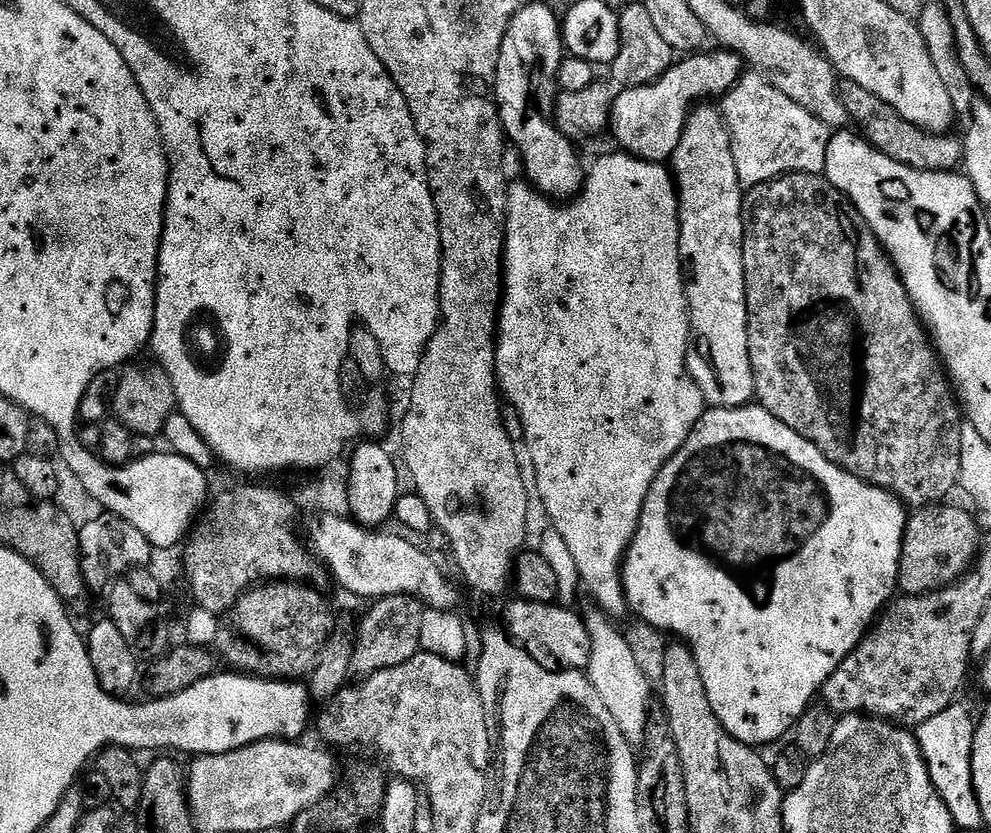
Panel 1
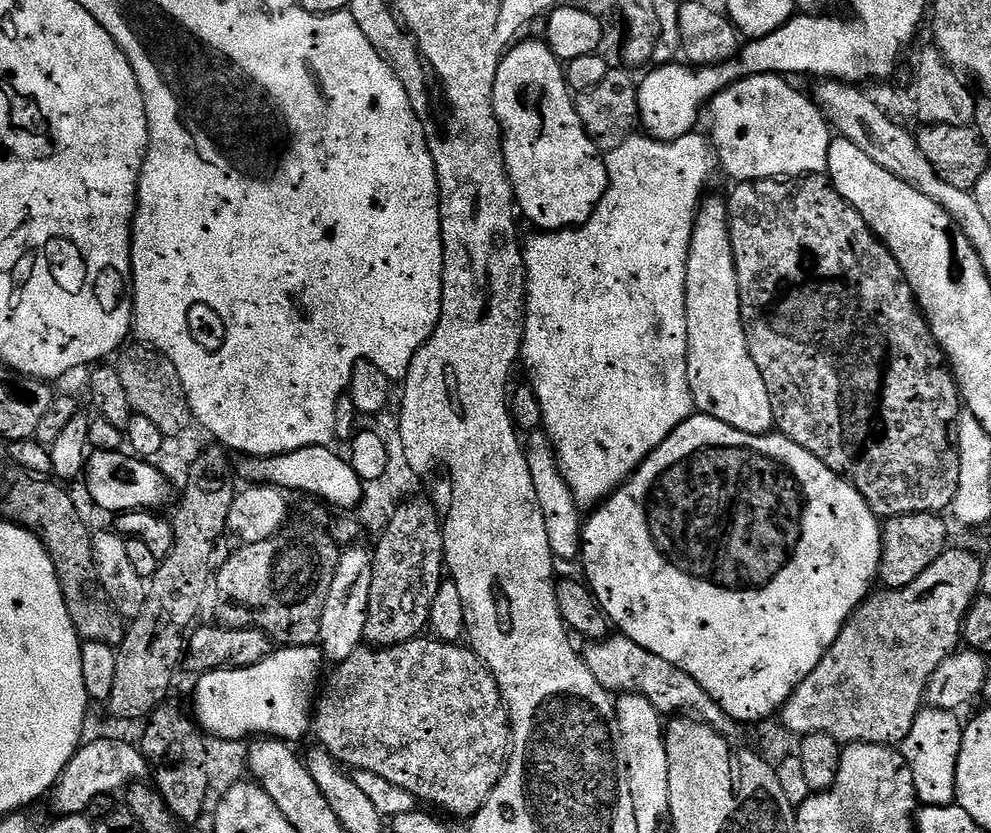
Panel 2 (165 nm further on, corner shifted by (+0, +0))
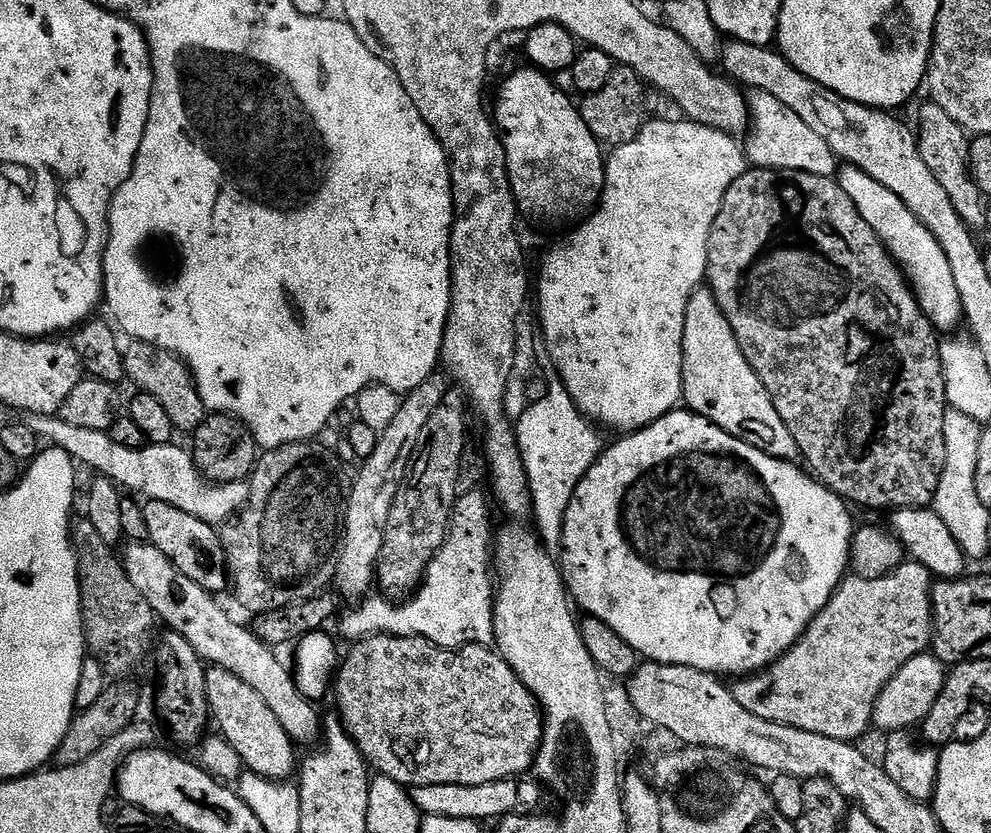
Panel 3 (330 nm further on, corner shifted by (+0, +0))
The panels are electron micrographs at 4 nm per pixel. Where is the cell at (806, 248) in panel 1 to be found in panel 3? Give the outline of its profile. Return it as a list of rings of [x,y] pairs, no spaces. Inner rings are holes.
[[[755,166],[745,170],[732,183],[730,190],[726,190],[726,198],[712,223],[706,284],[712,289],[718,306],[722,306],[722,314],[726,314],[734,330],[734,338],[738,338],[738,346],[746,362],[750,362],[762,386],[766,386],[774,402],[774,410],[778,410],[782,422],[786,422],[786,430],[794,434],[794,442],[802,460],[805,460],[803,463],[811,469],[815,479],[825,484],[841,500],[852,506],[857,504],[860,508],[877,508],[887,513],[897,508],[927,508],[933,503],[938,482],[942,482],[942,470],[946,466],[946,438],[949,435],[944,429],[944,419],[950,416],[950,405],[944,367],[940,361],[942,340],[918,306],[916,295],[900,271],[900,265],[892,259],[878,234],[870,230],[866,218],[858,214],[858,206],[850,202],[850,194],[842,190],[839,179]]]

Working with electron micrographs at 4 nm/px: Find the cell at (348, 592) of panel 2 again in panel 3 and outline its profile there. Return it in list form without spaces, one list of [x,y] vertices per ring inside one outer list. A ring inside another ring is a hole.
[[[433,371],[426,378],[426,382],[415,385],[412,391],[403,397],[394,422],[390,422],[390,426],[386,426],[386,430],[379,433],[376,449],[360,464],[360,473],[351,481],[348,508],[345,511],[344,535],[340,545],[340,561],[336,567],[334,581],[335,591],[345,601],[359,601],[367,597],[371,593],[368,591],[374,588],[376,563],[382,550],[386,518],[390,518],[394,498],[404,485],[404,479],[408,477],[422,429],[426,427],[426,422],[430,422],[430,414],[438,410],[442,398],[450,391],[449,377],[443,371],[440,372]]]

